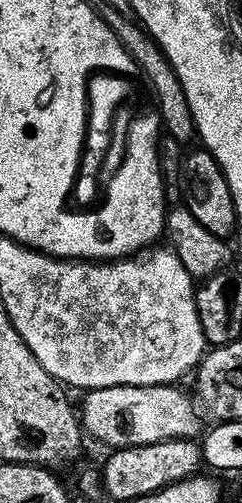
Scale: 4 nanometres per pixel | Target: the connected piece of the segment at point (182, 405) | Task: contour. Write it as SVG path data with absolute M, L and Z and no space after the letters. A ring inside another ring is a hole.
M176 384L166 386L115 386L89 390L83 395L84 407L78 410L83 429L92 438L105 442L108 448L145 446L171 438L195 439L201 433L201 411L188 394ZM196 433L198 433L196 435Z

